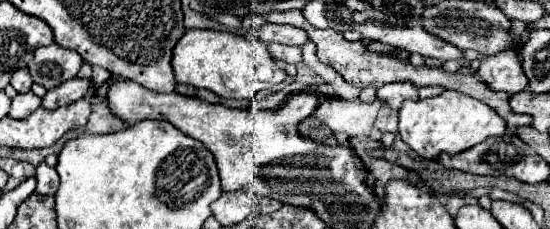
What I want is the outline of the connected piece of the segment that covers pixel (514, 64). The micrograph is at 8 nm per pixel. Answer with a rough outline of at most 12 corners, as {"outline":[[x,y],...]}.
{"outline":[[518,50],[482,58],[478,76],[506,94],[528,86]]}

